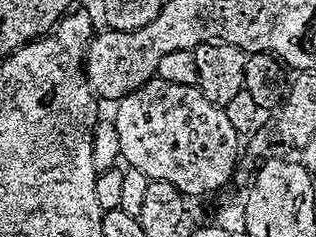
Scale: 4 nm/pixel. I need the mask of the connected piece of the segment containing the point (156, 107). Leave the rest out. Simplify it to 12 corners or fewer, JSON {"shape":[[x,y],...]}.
{"shape":[[199,86],[115,106],[121,159],[189,199],[231,180],[242,136]]}

